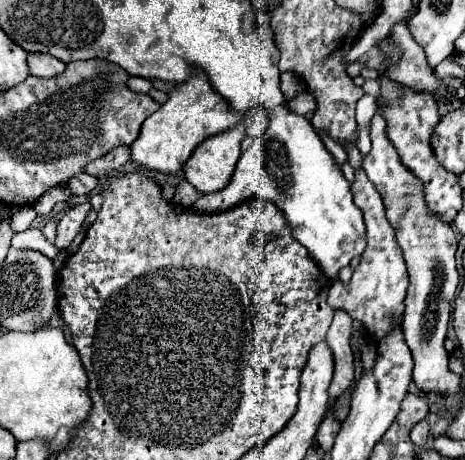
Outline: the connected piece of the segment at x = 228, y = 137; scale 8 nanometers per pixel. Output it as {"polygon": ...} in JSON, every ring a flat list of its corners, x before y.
{"polygon":[[263,107,253,109,253,111,243,119,243,121,247,121,247,123,239,123,239,125,235,125,235,127,223,131,223,133,217,133,217,135,205,139,201,145,197,145,197,151,191,153,191,157,189,157,189,161,185,163,185,169,183,169,183,171,185,171,185,179,187,179,197,191,201,191,201,193,215,193,215,191,223,189,223,187,229,183,229,179,231,179,231,175,233,175,233,169,235,169,237,161,239,161,239,155,241,155,241,141,243,141,245,129,247,129,249,125,253,125,253,121,257,119,257,115,259,115,261,111,263,111]]}

